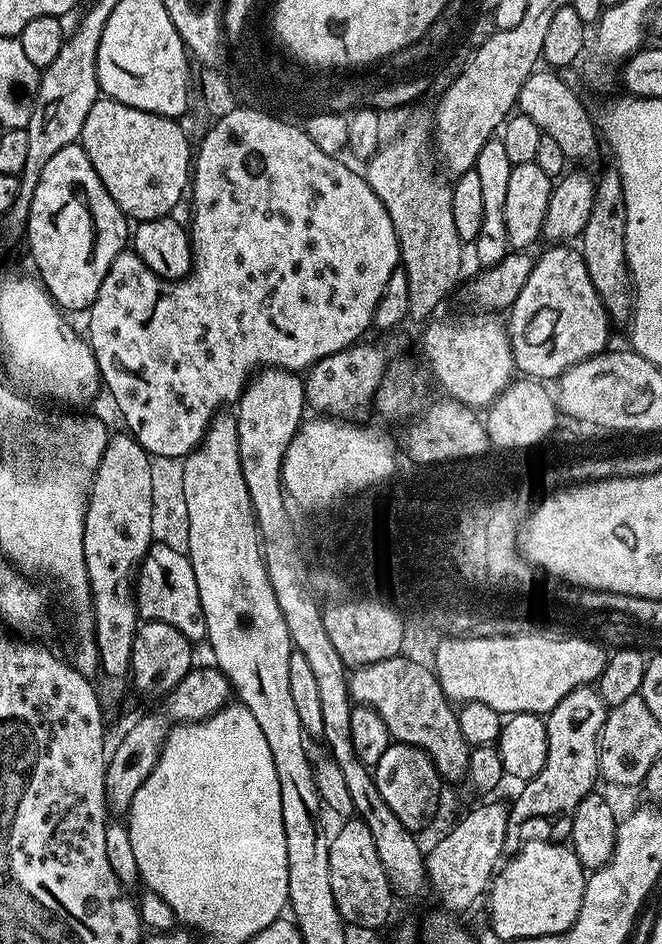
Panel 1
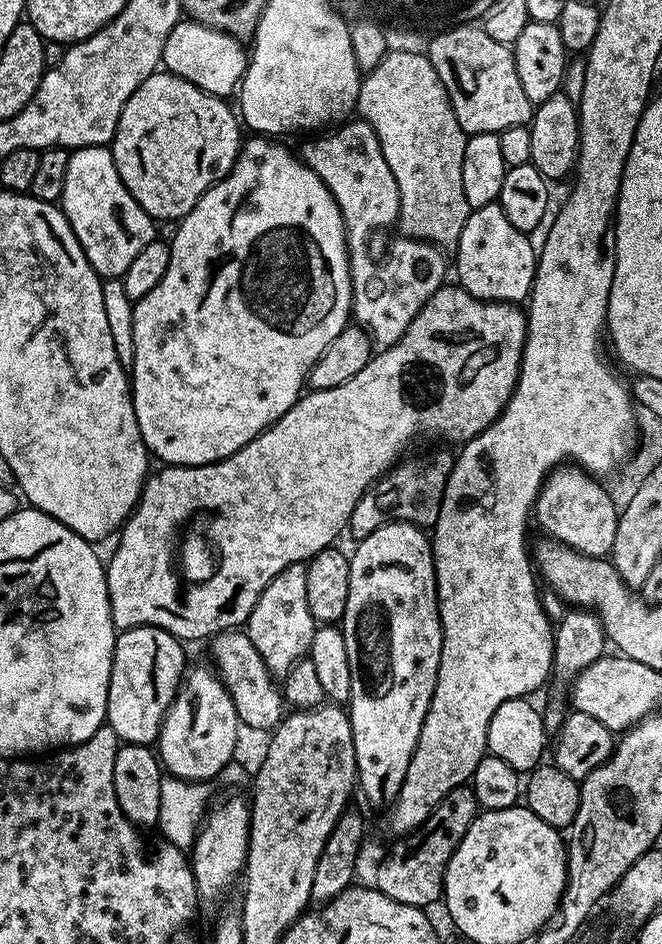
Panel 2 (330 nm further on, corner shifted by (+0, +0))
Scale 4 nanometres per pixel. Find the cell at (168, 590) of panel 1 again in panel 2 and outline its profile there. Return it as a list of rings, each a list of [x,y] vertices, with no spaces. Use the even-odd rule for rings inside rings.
[[[247,631],[220,632],[211,637],[211,644],[213,660],[211,663],[234,702],[234,710],[241,724],[257,727],[258,730],[266,732],[275,729],[282,719],[286,704],[272,671],[268,669],[266,662],[262,662],[262,654],[258,654],[254,642],[250,642]]]

